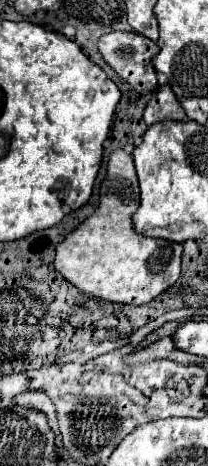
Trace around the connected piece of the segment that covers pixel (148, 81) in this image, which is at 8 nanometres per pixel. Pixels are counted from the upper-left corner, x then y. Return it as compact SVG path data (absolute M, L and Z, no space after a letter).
M110 32L98 42L100 54L138 94L150 94L158 88L152 58L160 52L156 42L136 32Z

